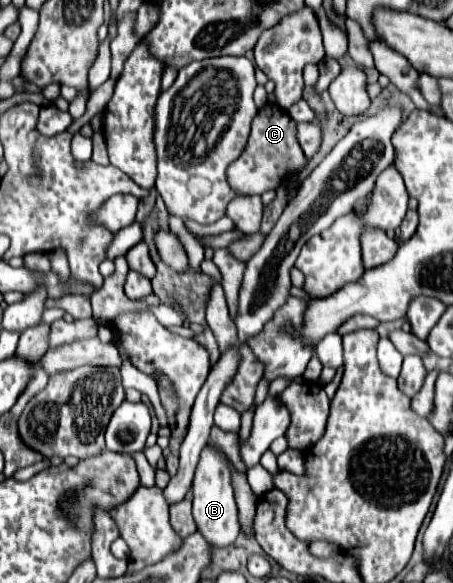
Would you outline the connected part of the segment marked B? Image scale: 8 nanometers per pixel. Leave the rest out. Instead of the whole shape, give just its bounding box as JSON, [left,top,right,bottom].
[192,446,240,548]

